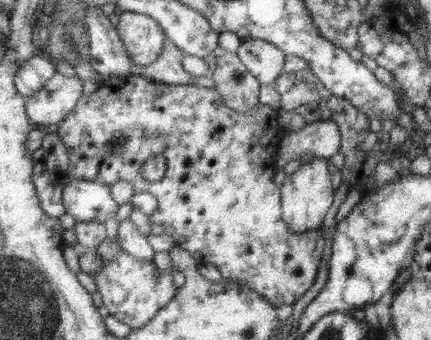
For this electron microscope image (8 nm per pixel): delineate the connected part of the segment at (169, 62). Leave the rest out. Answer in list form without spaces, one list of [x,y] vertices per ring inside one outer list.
[[[169,37],[164,38],[164,50],[156,62],[149,65],[135,64],[130,68],[130,75],[140,75],[152,82],[167,84],[191,84],[192,77],[183,70],[183,54]]]

